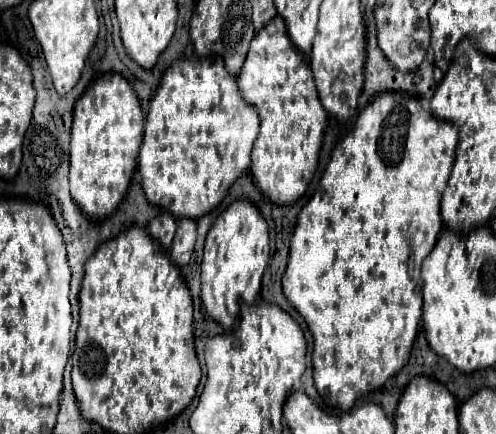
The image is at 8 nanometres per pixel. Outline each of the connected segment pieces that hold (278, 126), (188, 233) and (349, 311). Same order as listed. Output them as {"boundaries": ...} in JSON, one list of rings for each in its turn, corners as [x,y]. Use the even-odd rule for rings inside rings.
{"boundaries":[[[[277,16],[263,30],[257,32],[257,36],[251,42],[245,66],[243,66],[241,74],[237,76],[237,86],[239,86],[243,100],[257,110],[259,120],[261,120],[261,130],[259,130],[259,136],[255,140],[253,152],[251,152],[251,176],[253,176],[255,184],[259,186],[259,190],[277,206],[295,204],[305,194],[305,190],[317,170],[323,134],[325,134],[325,126],[327,126],[327,112],[321,106],[321,100],[317,96],[313,72],[311,72],[307,60],[303,60],[303,58],[305,56],[291,44],[291,40],[285,32],[283,20]]],[[[183,218],[177,222],[175,240],[173,240],[173,246],[169,250],[171,260],[177,266],[189,264],[191,254],[193,254],[193,246],[195,246],[195,222],[189,218]]],[[[405,92],[379,94],[359,112],[353,128],[335,144],[317,192],[307,202],[307,206],[299,212],[297,226],[295,226],[295,232],[291,238],[289,264],[287,264],[287,270],[283,274],[283,292],[285,292],[287,300],[293,304],[293,308],[303,316],[303,320],[309,326],[309,332],[313,336],[313,380],[315,380],[315,388],[321,394],[321,398],[331,406],[337,406],[341,410],[351,408],[359,396],[373,392],[373,390],[379,390],[409,360],[409,352],[411,352],[413,340],[417,336],[423,312],[421,264],[431,254],[431,250],[439,238],[439,232],[443,228],[443,220],[439,214],[439,202],[441,202],[441,194],[445,190],[447,178],[449,178],[453,162],[455,162],[457,140],[459,140],[457,126],[451,126],[451,122],[439,122],[437,118],[433,118],[431,112],[423,110],[419,98],[411,98]]]]}

